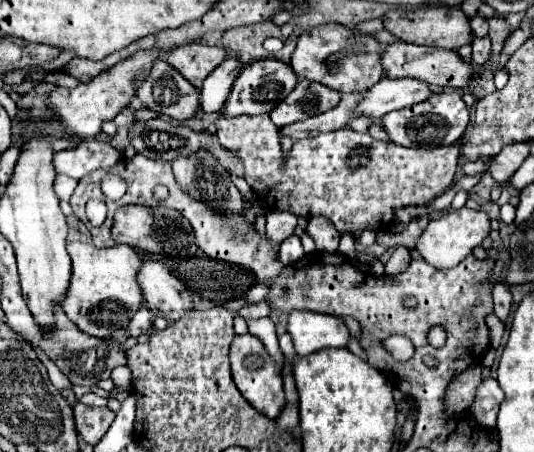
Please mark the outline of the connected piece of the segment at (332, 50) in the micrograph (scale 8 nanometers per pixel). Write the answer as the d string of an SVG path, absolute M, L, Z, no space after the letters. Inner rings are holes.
M319 25L303 33L291 57L291 67L301 79L317 81L339 93L361 93L371 89L383 77L381 51L385 47L367 33L343 25Z

